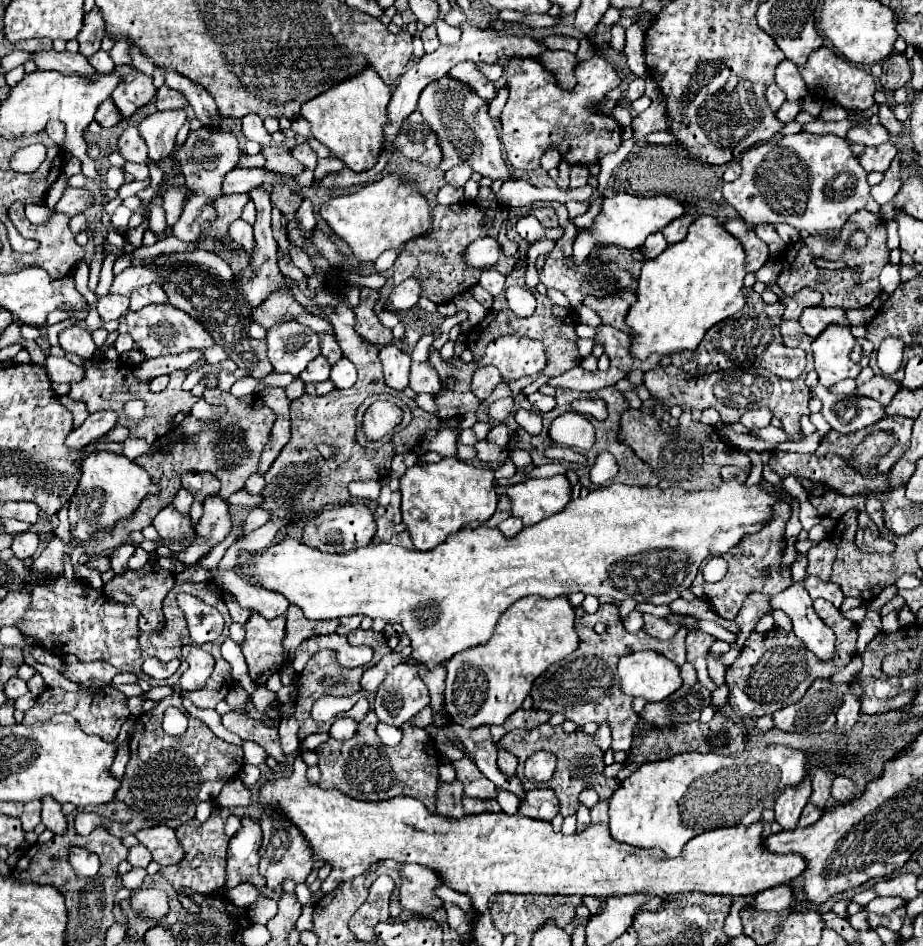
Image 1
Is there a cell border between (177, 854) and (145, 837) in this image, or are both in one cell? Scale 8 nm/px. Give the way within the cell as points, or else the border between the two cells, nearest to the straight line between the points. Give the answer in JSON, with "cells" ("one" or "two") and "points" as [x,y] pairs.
{"cells":"one","points":[[157,841]]}

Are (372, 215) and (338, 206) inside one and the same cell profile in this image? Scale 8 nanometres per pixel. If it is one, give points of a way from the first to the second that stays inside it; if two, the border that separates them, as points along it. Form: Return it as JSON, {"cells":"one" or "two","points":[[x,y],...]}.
{"cells":"one","points":[[355,218]]}

